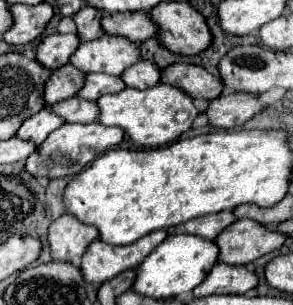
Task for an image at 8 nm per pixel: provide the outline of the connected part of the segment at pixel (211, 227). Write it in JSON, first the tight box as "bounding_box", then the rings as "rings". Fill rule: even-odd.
{"bounding_box":[170,211,238,239],"rings":[[[220,211],[212,215],[204,215],[204,219],[192,219],[192,223],[184,223],[184,227],[174,227],[170,233],[192,233],[204,239],[216,239],[220,231],[230,227],[238,217],[232,211]]]}

